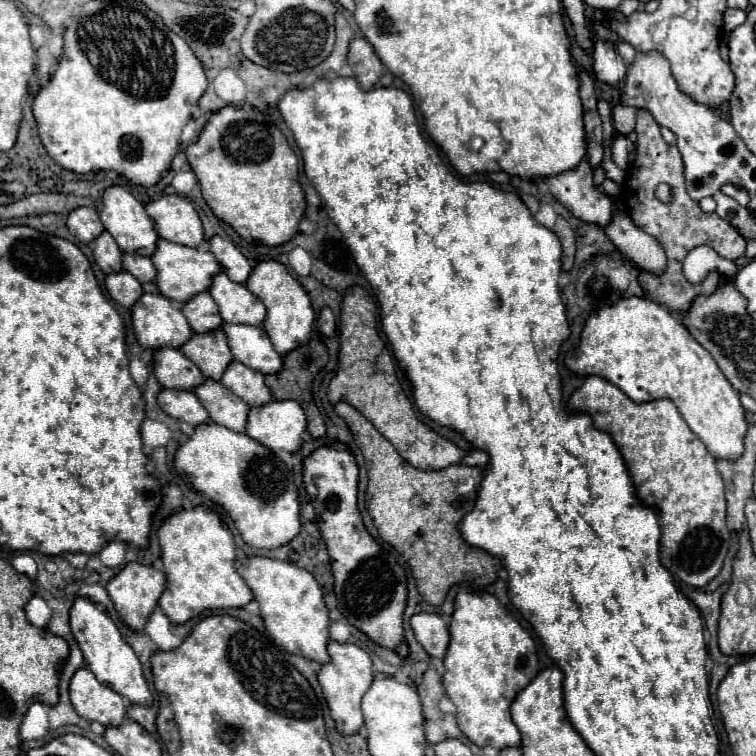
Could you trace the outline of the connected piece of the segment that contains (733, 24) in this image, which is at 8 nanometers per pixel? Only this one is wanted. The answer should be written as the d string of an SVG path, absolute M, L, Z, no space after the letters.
M728 8L724 12L724 30L726 32L732 32L734 28L738 28L740 24L746 22L746 12L744 10L734 10L734 8Z

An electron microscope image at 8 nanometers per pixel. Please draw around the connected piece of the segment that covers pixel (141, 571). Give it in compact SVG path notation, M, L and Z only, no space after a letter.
M128 562L116 576L112 576L108 580L106 590L108 590L110 600L116 606L116 612L120 614L122 622L126 626L130 626L132 630L142 630L148 616L152 614L152 610L158 604L158 598L164 590L164 584L166 584L166 576L160 568L146 566L146 564L140 564L140 562Z

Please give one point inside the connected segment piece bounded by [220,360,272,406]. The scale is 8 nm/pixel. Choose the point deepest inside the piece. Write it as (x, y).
(248, 384)

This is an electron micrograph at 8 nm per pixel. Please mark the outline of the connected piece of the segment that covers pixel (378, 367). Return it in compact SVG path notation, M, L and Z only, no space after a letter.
M350 286L342 298L340 328L338 328L340 352L338 352L338 372L328 384L328 398L332 404L344 400L362 412L386 440L394 444L398 454L420 470L440 470L452 464L458 464L464 452L438 436L426 424L422 424L414 412L414 406L400 388L394 360L378 336L376 330L376 304L372 296L360 288Z

